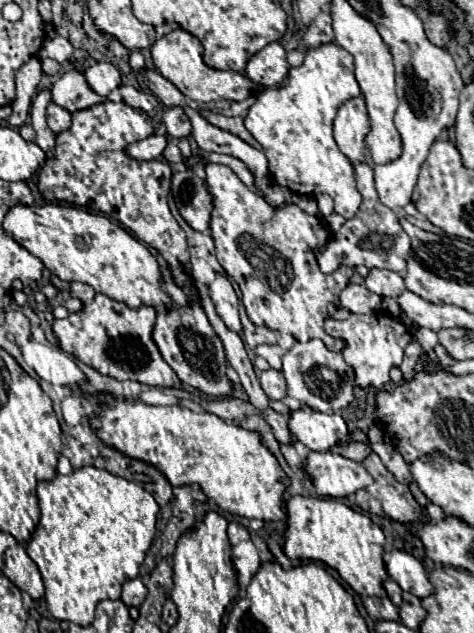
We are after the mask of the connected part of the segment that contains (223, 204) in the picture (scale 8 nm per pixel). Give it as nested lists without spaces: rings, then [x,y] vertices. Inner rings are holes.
[[[222,164],[206,166],[206,184],[214,194],[214,210],[212,210],[212,238],[216,244],[216,258],[226,270],[228,278],[234,280],[242,290],[242,302],[246,306],[248,318],[257,326],[268,326],[270,330],[278,330],[284,334],[292,334],[298,342],[308,342],[312,338],[324,340],[324,344],[332,352],[340,352],[346,348],[346,342],[340,338],[332,338],[324,332],[324,320],[328,318],[328,304],[340,308],[341,284],[337,282],[338,270],[333,274],[324,274],[316,260],[316,250],[324,248],[330,240],[330,230],[316,218],[302,212],[298,206],[270,206],[260,194],[242,184],[242,180]]]

